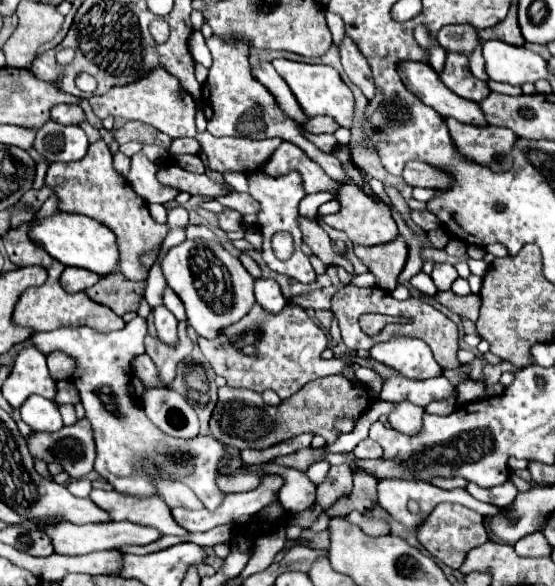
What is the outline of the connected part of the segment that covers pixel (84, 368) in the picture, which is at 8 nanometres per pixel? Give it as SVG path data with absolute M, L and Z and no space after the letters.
M136 316L122 330L108 332L108 334L96 334L96 330L90 330L90 328L82 326L82 328L76 328L76 330L60 328L60 330L52 330L52 332L46 332L46 334L32 334L30 340L38 346L38 350L42 354L62 350L76 360L76 372L72 374L70 380L76 384L76 388L82 396L80 402L84 404L86 418L90 420L90 424L94 428L94 440L96 440L96 450L98 450L98 456L96 456L98 458L98 468L94 466L94 470L98 470L98 474L102 478L106 478L116 492L126 494L126 496L138 496L138 498L158 496L156 486L150 480L150 474L152 476L164 476L168 480L178 480L178 482L186 484L188 488L192 488L198 494L198 498L204 502L204 506L208 510L216 510L226 496L226 492L222 492L218 488L218 476L220 476L218 464L226 456L224 444L218 442L212 436L200 436L200 434L190 438L190 440L168 436L156 424L152 424L148 420L144 410L136 404L136 396L128 394L126 384L130 384L132 358L136 358L136 354L144 352L144 336L146 336L146 320Z

